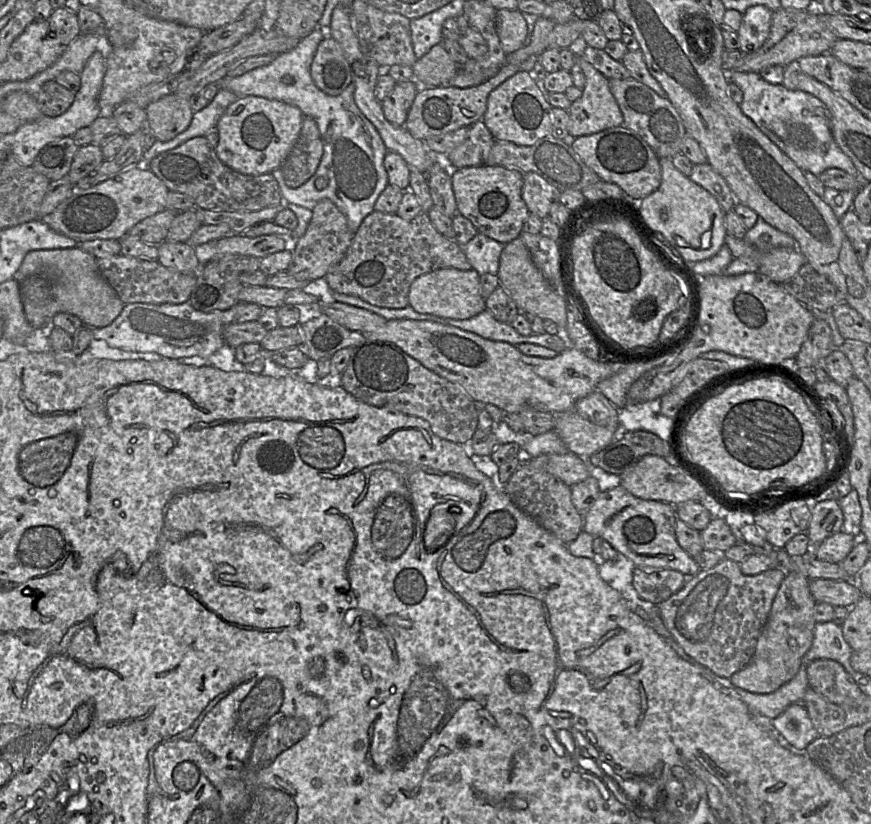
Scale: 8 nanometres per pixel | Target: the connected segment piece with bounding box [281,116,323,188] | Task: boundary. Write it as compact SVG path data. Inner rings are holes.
M304 116L302 128L281 169L290 188L304 184L317 170L323 155L323 143L315 120Z

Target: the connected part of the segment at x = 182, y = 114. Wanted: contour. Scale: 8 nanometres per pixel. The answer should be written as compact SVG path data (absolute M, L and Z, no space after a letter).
M171 93L151 102L145 108L146 127L157 140L167 142L185 131L193 118L194 111L188 99Z

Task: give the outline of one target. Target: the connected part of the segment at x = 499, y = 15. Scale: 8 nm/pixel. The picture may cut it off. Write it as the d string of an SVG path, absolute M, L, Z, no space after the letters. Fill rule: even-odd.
M500 9L495 13L496 32L506 55L524 46L527 23L519 10Z

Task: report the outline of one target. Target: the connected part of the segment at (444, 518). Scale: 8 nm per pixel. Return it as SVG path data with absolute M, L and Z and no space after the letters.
M437 504L430 512L423 532L423 545L429 548L441 547L453 535L456 519L450 506Z

